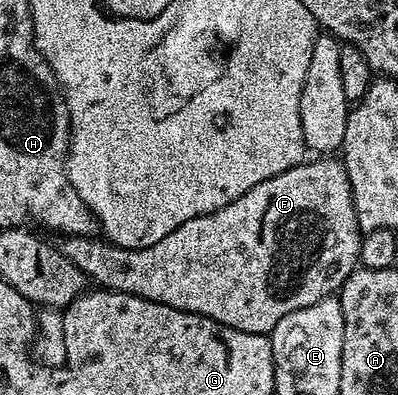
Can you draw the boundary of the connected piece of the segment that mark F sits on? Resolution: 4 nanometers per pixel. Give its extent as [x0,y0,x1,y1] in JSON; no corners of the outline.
[59,157,363,335]

